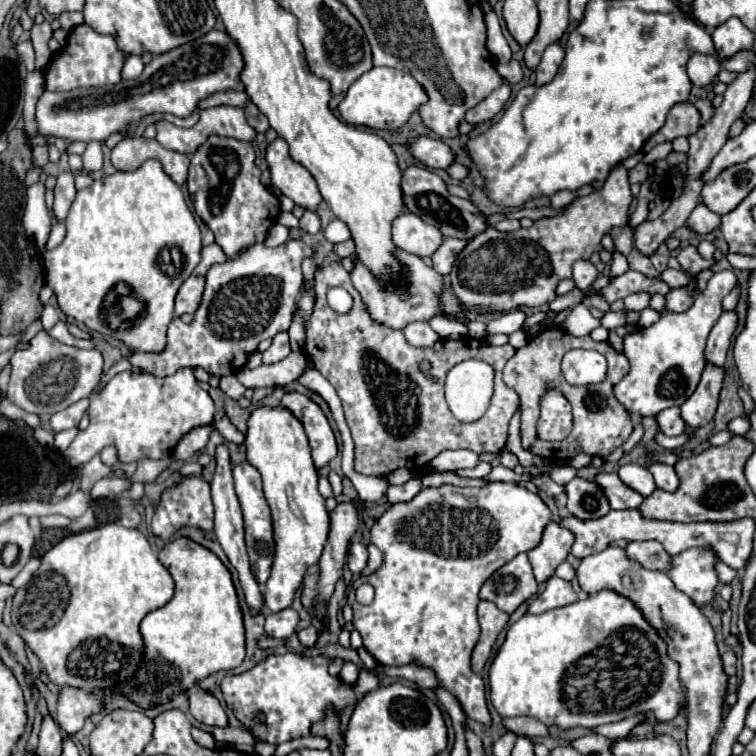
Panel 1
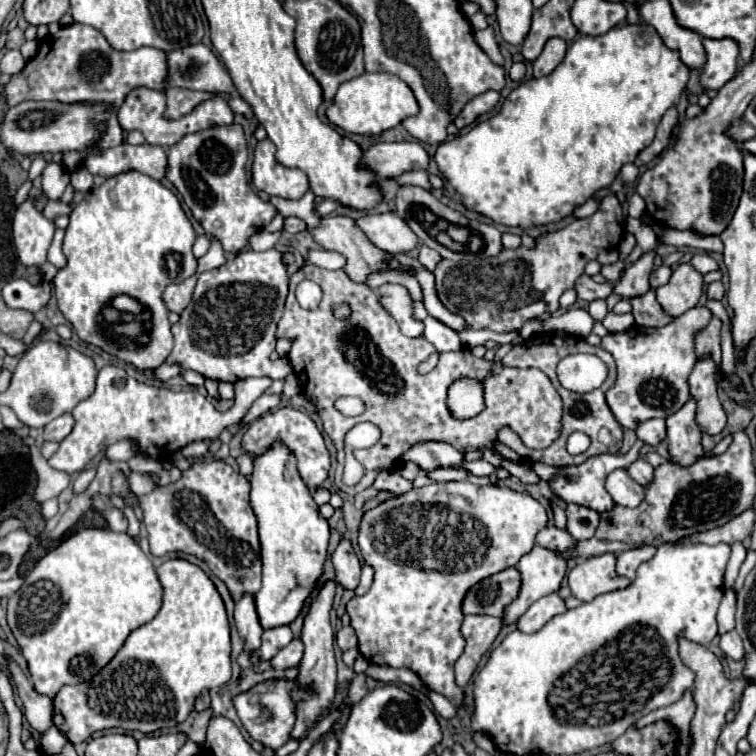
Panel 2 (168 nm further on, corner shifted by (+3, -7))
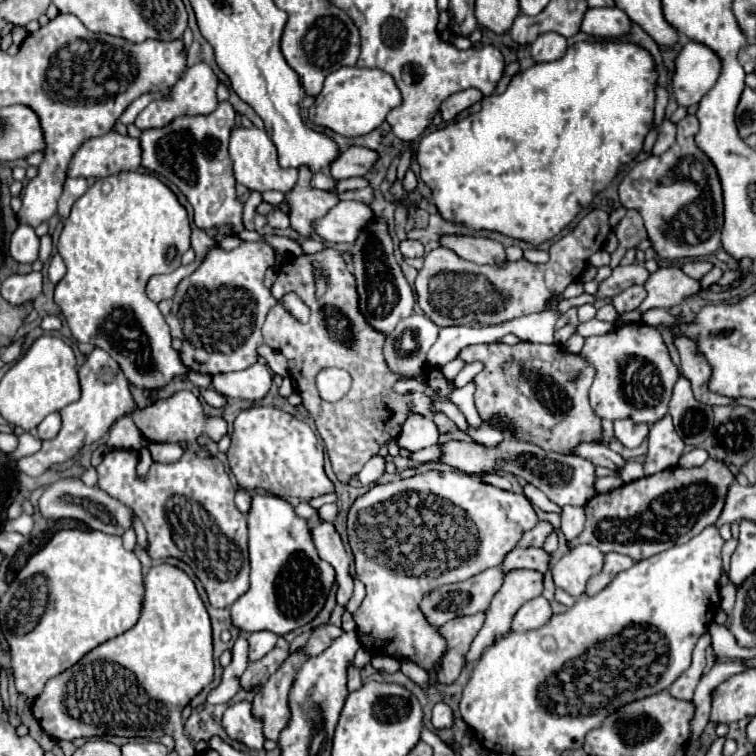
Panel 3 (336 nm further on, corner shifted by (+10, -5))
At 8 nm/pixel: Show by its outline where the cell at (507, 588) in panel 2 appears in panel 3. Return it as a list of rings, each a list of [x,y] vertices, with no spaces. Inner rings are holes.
[[[488,568],[464,582],[456,582],[456,584],[448,584],[442,586],[434,592],[430,592],[424,600],[422,600],[422,612],[426,614],[426,618],[430,618],[430,622],[434,622],[434,626],[442,626],[452,618],[458,616],[468,616],[468,614],[476,614],[476,612],[486,612],[490,606],[490,600],[494,598],[494,594],[500,590],[502,586],[502,568]]]

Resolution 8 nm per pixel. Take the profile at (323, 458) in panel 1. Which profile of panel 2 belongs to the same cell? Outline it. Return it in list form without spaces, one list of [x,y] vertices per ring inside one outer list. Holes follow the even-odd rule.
[[[287,406],[287,408],[277,408],[275,412],[263,414],[243,434],[241,448],[251,458],[255,458],[255,456],[265,454],[275,442],[285,444],[295,454],[295,458],[297,458],[297,472],[299,472],[301,480],[307,484],[307,488],[315,490],[315,488],[319,488],[325,482],[325,478],[329,474],[329,466],[331,466],[331,456],[329,456],[329,452],[325,448],[325,440],[323,440],[321,432],[317,430],[315,422],[305,412],[299,412],[299,410],[291,408],[291,406]]]

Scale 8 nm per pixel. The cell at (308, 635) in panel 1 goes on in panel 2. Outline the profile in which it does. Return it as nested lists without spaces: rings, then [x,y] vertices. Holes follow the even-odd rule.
[[[299,638],[291,640],[291,644],[287,644],[283,650],[279,650],[271,660],[271,668],[275,670],[285,670],[285,668],[293,668],[301,662],[301,656],[303,656],[303,644]]]

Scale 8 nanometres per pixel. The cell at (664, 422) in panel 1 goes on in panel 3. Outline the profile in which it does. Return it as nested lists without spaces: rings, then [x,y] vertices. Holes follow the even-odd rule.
[[[626,418],[626,420],[616,420],[614,422],[614,432],[616,432],[616,438],[626,448],[636,448],[648,436],[648,426],[646,424],[638,424],[638,422]]]

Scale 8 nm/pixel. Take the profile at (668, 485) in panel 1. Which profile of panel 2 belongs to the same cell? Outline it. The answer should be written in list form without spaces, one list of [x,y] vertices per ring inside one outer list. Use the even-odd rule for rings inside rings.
[[[637,458],[637,460],[627,468],[627,472],[629,472],[629,476],[631,476],[637,484],[641,484],[641,486],[647,486],[647,484],[651,482],[651,478],[653,478],[653,466],[647,464],[643,458]]]

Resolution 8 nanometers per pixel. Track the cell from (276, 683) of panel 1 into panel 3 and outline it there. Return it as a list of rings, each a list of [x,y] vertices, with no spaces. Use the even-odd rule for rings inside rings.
[[[242,700],[238,704],[228,706],[222,718],[222,726],[230,738],[244,742],[252,750],[262,750],[264,734],[262,734],[262,720],[252,714],[252,704]]]

